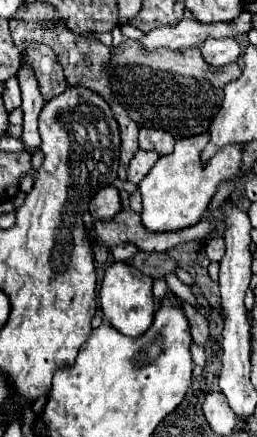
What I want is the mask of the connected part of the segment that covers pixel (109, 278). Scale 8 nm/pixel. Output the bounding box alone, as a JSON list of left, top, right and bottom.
[99,262,155,336]

